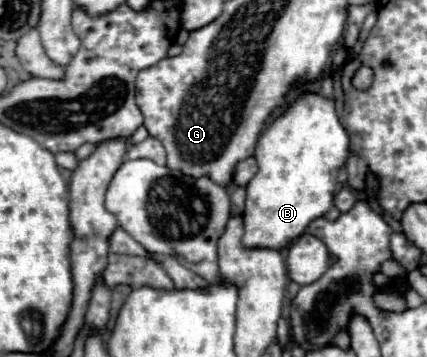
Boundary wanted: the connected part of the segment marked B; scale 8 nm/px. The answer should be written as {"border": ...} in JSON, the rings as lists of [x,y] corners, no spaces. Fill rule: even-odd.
{"border":[[[316,92],[300,94],[258,138],[256,176],[246,186],[244,246],[282,250],[308,224],[324,216],[334,202],[338,172],[346,164],[350,138],[336,114],[334,98]]]}

